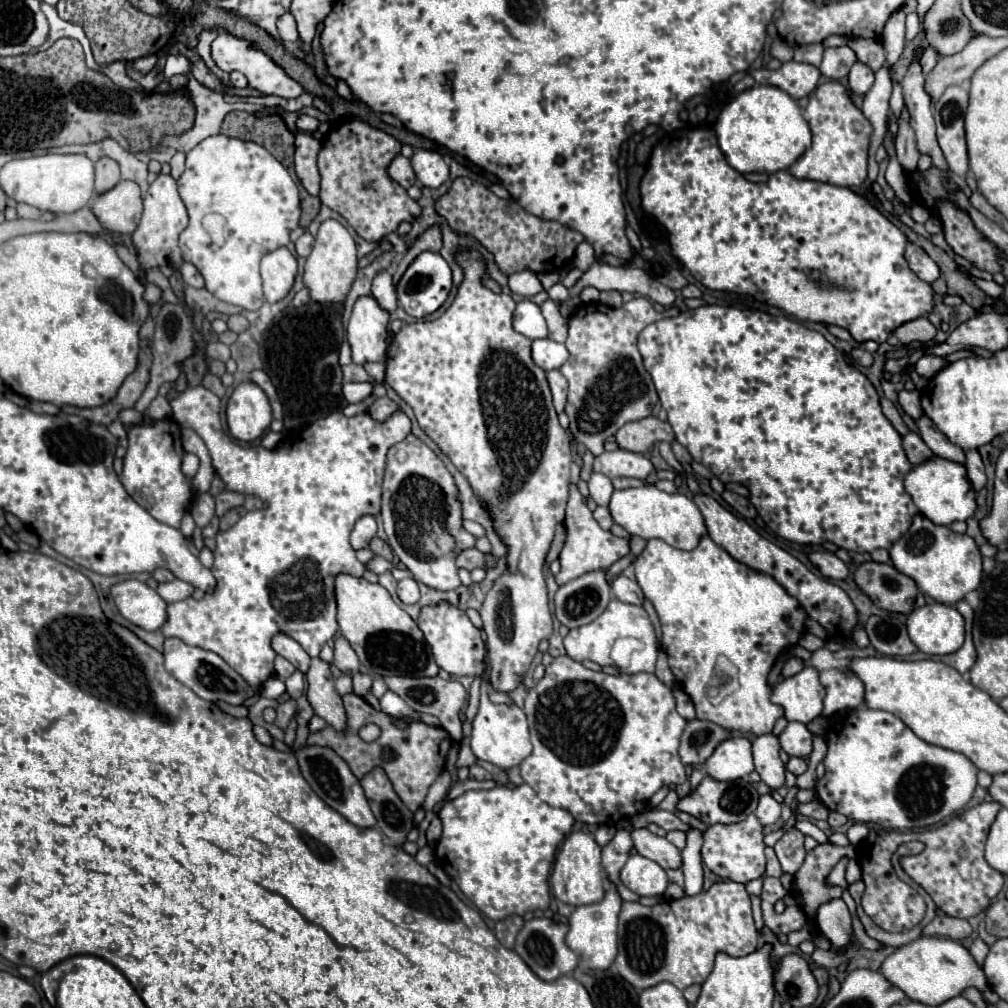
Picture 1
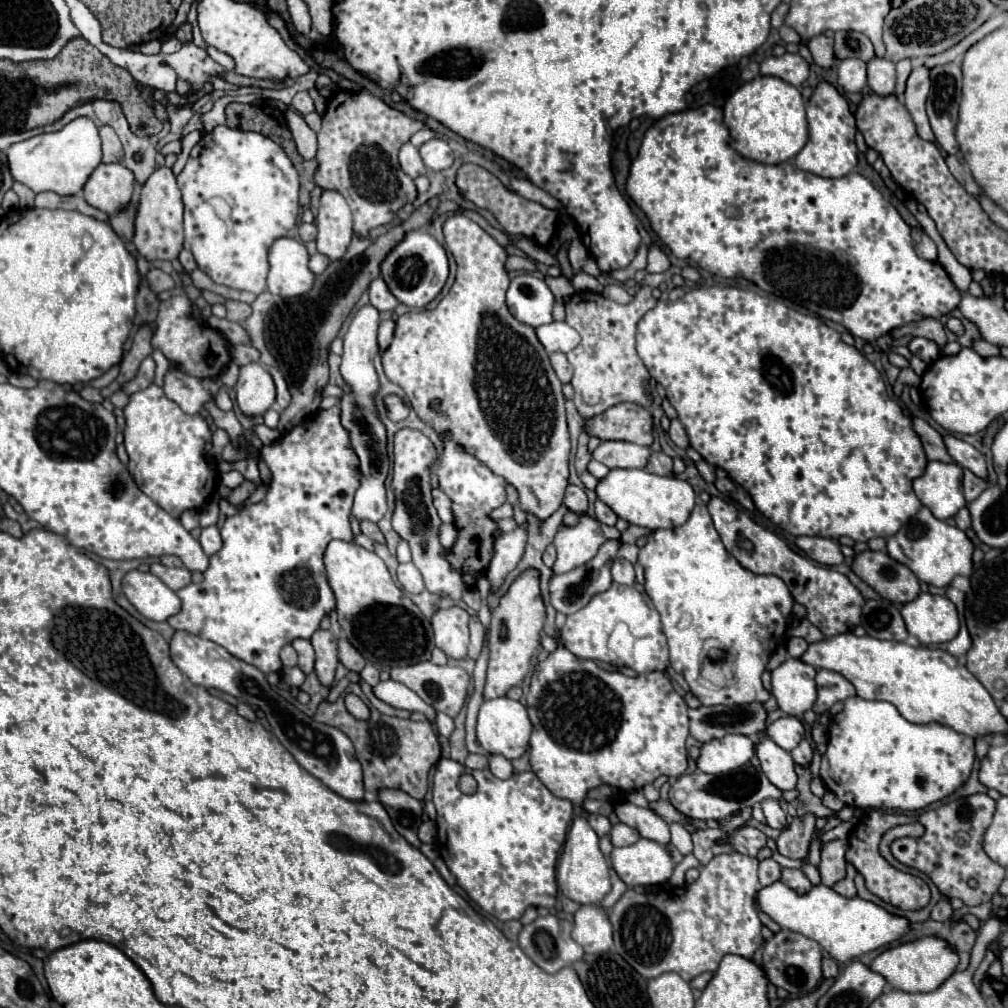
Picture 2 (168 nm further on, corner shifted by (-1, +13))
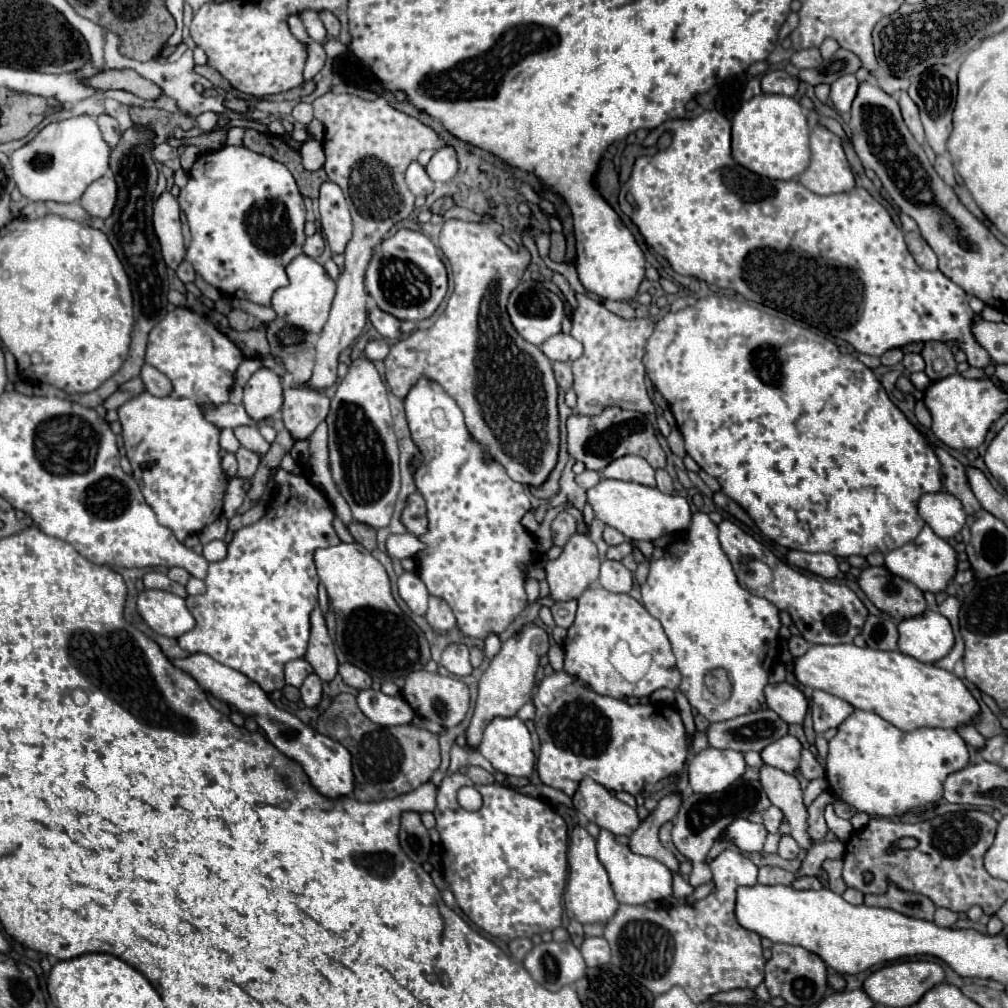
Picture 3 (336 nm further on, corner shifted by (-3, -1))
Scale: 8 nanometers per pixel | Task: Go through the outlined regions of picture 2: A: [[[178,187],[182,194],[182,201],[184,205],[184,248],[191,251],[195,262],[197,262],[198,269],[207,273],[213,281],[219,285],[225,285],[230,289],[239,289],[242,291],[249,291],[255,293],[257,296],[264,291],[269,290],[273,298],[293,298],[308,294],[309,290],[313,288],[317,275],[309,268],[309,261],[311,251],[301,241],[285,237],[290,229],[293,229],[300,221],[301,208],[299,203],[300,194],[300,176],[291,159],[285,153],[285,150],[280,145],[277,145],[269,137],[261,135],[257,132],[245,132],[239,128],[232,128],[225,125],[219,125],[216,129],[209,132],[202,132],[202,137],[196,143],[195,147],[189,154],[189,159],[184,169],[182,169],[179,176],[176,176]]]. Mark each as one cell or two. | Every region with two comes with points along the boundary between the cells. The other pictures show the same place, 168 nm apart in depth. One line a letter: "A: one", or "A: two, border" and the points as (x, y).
A: two, border (284, 237), (279, 237), (268, 248), (269, 268), (265, 279), (268, 289)

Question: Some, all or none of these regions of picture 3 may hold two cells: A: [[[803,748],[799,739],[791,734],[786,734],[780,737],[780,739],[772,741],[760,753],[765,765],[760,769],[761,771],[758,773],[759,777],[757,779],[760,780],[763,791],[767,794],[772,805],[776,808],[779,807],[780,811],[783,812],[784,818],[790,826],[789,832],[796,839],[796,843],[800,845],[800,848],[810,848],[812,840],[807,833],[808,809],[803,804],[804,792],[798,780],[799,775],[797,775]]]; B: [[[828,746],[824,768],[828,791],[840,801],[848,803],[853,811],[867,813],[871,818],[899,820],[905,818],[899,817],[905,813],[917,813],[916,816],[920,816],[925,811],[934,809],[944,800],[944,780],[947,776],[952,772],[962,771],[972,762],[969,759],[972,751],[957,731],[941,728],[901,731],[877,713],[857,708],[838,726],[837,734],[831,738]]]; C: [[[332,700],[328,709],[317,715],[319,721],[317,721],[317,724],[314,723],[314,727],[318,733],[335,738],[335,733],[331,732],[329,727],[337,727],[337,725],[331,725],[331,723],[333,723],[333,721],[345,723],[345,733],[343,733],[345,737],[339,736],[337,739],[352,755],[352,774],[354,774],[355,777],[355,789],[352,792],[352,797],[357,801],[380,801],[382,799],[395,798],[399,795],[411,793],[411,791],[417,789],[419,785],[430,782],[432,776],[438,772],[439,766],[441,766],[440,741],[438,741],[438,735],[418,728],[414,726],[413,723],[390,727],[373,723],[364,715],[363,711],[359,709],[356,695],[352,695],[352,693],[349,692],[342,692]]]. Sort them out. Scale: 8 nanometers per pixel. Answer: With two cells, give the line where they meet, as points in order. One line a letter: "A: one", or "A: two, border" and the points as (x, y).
A: two, border (765, 764), (776, 766), (787, 772), (796, 773)
B: one
C: one

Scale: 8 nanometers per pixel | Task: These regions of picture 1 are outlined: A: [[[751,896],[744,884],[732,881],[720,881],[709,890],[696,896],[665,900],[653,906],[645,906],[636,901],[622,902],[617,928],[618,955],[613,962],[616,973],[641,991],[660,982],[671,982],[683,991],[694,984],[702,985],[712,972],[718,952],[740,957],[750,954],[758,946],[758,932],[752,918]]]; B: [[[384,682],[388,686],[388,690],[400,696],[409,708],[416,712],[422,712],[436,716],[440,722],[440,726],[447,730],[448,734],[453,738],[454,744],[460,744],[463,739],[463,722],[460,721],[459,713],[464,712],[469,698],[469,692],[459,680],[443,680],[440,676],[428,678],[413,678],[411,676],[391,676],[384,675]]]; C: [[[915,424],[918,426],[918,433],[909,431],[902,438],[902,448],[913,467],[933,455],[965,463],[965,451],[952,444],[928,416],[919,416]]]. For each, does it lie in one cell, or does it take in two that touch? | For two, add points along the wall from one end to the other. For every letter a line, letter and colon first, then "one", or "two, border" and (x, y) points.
A: one
B: one
C: two, border (918, 432), (925, 445), (933, 454)

